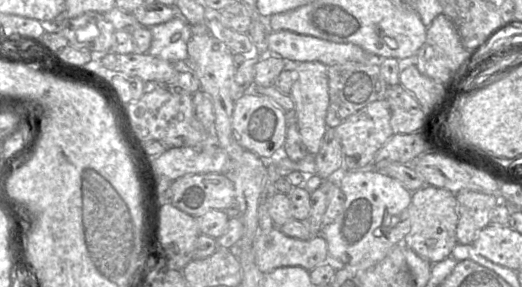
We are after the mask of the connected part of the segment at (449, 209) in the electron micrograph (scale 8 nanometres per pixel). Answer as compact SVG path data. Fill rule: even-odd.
M432 185L418 189L412 192L412 200L409 205L411 228L402 244L430 263L437 263L451 256L453 248L458 244L456 237L458 218L458 203L455 193Z

